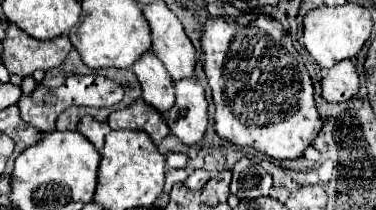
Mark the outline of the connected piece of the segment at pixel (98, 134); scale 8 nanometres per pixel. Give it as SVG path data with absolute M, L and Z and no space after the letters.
M83 117L81 123L79 123L79 133L85 135L95 147L97 151L103 149L103 143L105 143L105 135L109 133L109 125L107 123L101 123L101 121L95 121L93 117Z

